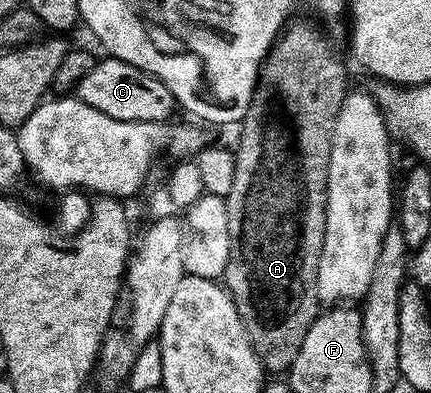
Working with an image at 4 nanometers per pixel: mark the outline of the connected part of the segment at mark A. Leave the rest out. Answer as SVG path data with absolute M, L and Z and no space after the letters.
M293 20L276 38L272 44L272 50L268 52L268 58L260 69L260 79L257 84L250 107L246 111L240 129L240 146L235 146L234 154L234 181L228 202L228 226L230 227L230 259L224 268L222 285L226 288L227 296L232 298L234 307L246 327L248 337L252 341L254 351L260 356L260 364L272 375L280 375L292 368L294 359L298 359L298 351L302 351L302 339L306 339L306 331L315 323L316 318L322 312L322 306L318 299L316 284L318 283L318 259L322 255L322 243L324 242L324 228L326 227L326 203L328 202L328 168L330 167L330 151L332 150L332 136L334 135L334 123L338 119L338 111L342 107L344 98L350 92L348 86L348 73L332 46L332 41L316 25L308 21Z

